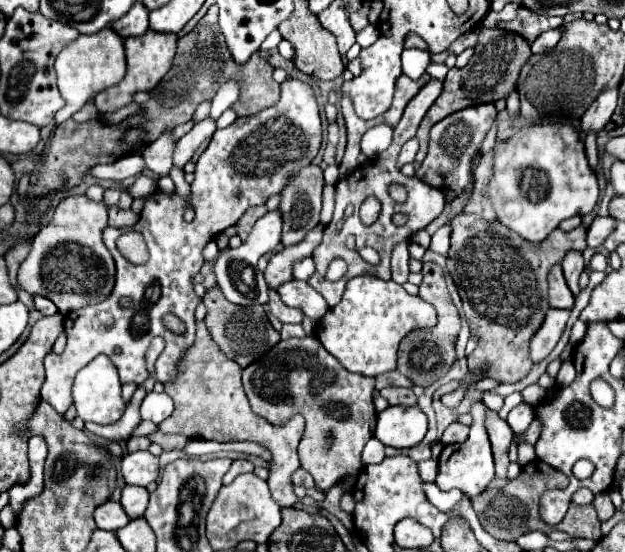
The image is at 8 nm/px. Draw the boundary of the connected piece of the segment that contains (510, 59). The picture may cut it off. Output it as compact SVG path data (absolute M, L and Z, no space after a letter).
M481 27L481 35L479 35L479 43L475 45L475 53L471 57L471 61L463 67L463 69L449 69L445 81L443 81L443 93L439 95L439 99L431 105L431 109L427 111L427 115L423 117L423 123L419 125L417 131L417 139L421 143L419 153L417 153L417 165L421 165L421 161L427 155L427 143L429 143L429 129L439 121L445 119L447 115L473 107L473 105L481 105L481 103L495 103L497 99L505 99L509 97L511 91L515 91L517 87L517 79L521 73L521 67L527 63L527 59L531 57L529 51L529 43L525 39L521 39L519 35L511 33L511 31L503 31L503 29L487 29Z

